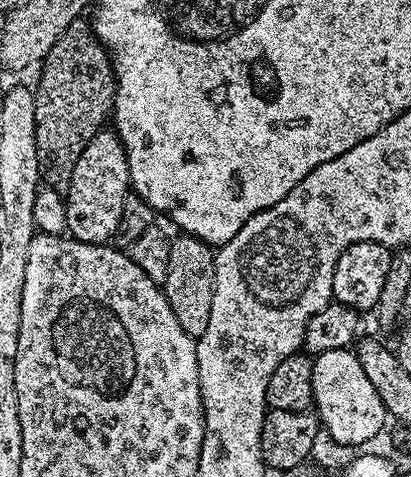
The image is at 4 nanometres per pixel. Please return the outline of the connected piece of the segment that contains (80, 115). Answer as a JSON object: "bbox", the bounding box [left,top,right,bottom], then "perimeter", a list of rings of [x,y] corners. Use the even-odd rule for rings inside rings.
{"bbox":[34,18,116,190],"perimeter":[[[84,18],[66,26],[58,42],[50,46],[50,54],[46,54],[38,71],[40,81],[34,84],[38,166],[45,185],[64,190],[70,182],[70,174],[74,174],[74,162],[78,162],[78,158],[82,158],[82,150],[86,150],[86,142],[90,142],[90,138],[94,138],[94,134],[105,127],[104,119],[107,121],[111,117],[116,103],[116,72],[112,68],[111,56],[96,39],[91,23]]]}

